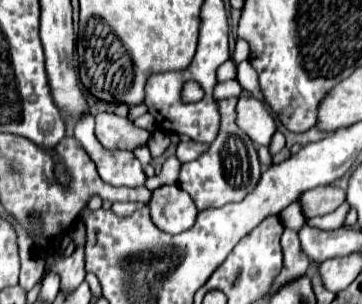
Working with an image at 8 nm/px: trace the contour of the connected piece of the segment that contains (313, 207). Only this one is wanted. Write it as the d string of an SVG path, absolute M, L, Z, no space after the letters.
M318 186L314 190L306 190L306 194L300 194L298 200L302 206L302 214L306 218L312 218L334 212L346 200L346 192L336 186Z

